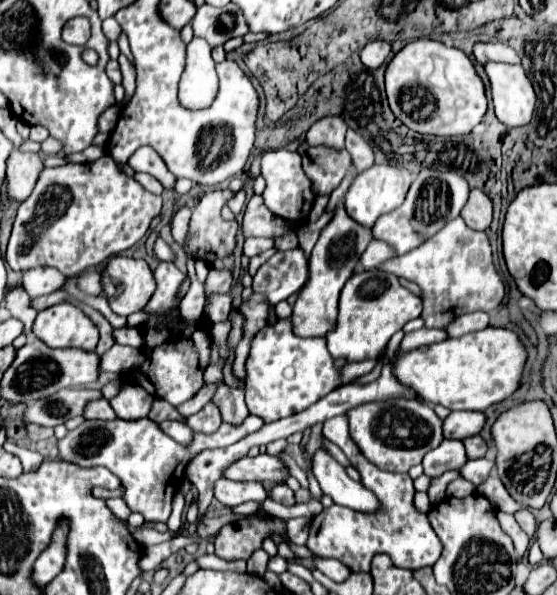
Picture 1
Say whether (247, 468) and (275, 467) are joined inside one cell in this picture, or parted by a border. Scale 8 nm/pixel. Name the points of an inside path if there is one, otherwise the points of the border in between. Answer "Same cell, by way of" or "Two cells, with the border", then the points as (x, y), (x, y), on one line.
Same cell, by way of (261, 464)

